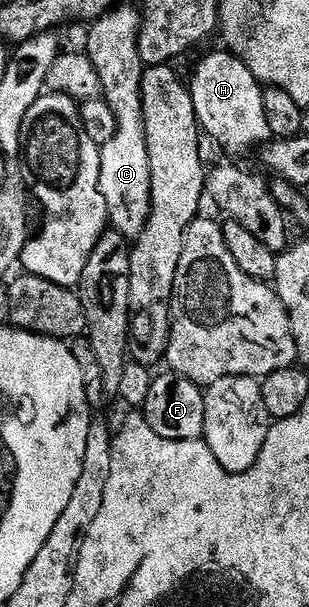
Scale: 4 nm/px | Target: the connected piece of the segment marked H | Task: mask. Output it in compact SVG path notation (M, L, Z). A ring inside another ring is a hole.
M220 52L207 54L198 63L193 78L187 81L200 132L206 138L214 137L223 148L233 153L241 153L244 149L256 150L273 137L264 107L265 89L255 75L251 75L247 63L233 53Z

